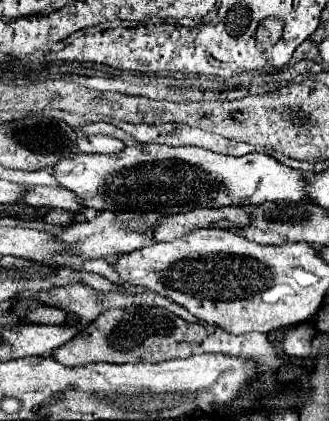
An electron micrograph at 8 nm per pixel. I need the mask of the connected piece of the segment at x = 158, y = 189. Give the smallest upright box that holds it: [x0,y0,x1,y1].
[54,145,308,215]

